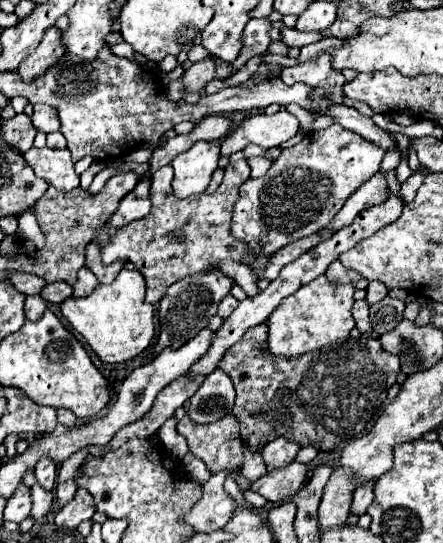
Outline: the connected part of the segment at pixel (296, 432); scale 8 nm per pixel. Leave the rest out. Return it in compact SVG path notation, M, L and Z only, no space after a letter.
M264 323L248 329L218 364L234 381L236 398L232 414L238 419L240 435L246 445L252 449L262 449L264 443L270 443L274 437L288 435L288 439L300 441L302 447L314 443L320 451L332 451L372 429L386 401L388 387L396 383L396 375L400 371L400 359L386 353L376 337L362 335L360 339L348 339L348 343L334 343L332 347L312 351L300 359L272 357L272 353L268 353L266 337L268 327Z

